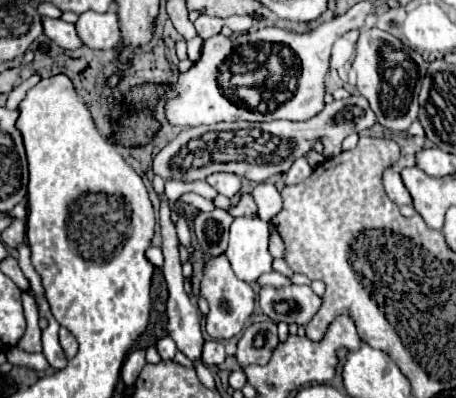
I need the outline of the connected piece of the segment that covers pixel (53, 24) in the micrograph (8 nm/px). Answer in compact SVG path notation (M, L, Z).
M41 17L41 23L43 23L45 35L53 43L57 43L59 47L63 47L63 49L77 49L77 47L83 45L81 39L77 39L73 23L65 23L61 19L51 19L51 17Z

